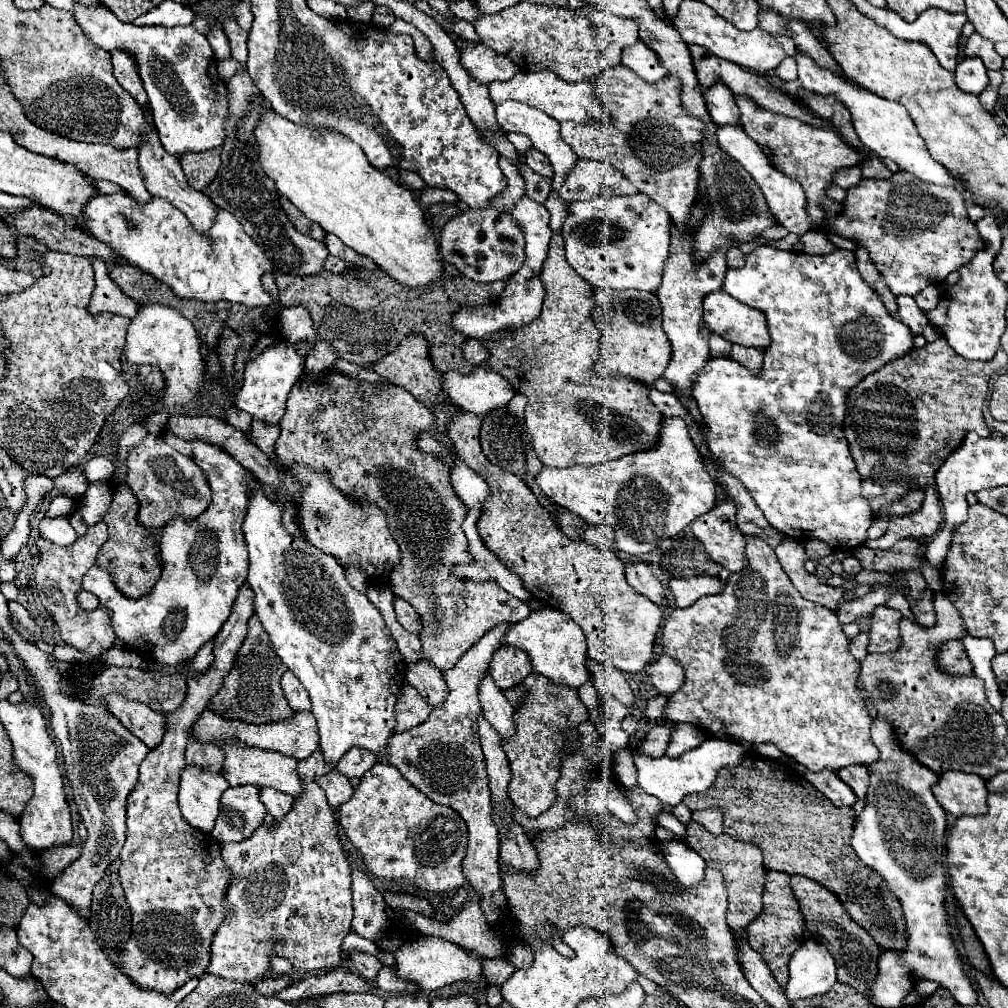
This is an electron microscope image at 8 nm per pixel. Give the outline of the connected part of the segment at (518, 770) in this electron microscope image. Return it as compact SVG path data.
M531 672L523 686L527 686L527 698L521 708L513 714L517 734L503 742L503 750L511 762L513 778L509 782L509 798L523 810L529 818L537 818L555 802L555 782L559 780L559 764L563 758L561 746L565 746L563 730L569 726L579 726L589 718L585 704L571 686L561 686L543 674Z

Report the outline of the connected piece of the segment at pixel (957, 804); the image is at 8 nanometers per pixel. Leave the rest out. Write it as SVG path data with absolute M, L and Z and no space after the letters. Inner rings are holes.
M945 772L933 786L933 794L945 812L953 816L977 816L987 812L985 780L965 772Z

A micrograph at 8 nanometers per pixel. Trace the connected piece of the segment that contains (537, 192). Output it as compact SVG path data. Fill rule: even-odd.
M521 166L521 170L519 170L521 174L523 174L523 178L525 178L525 182L527 182L527 188L525 188L525 194L531 198L531 200L535 200L535 202L539 202L539 204L545 204L545 200L547 200L547 196L549 196L549 192L551 192L551 180L549 178L541 178L539 174L535 174L529 166Z

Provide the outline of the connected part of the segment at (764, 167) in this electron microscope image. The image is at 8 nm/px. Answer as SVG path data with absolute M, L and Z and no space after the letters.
M721 126L717 130L717 138L719 138L721 150L725 150L733 158L737 158L737 162L741 162L741 166L745 166L745 170L757 180L757 184L761 186L761 190L767 198L771 212L775 214L775 220L781 226L785 226L789 232L805 234L809 230L811 222L809 222L809 216L805 210L805 194L803 194L801 186L793 178L781 174L781 170L777 170L773 164L769 164L769 158L765 156L761 146L757 146L757 142L753 142L753 138L749 138L739 126Z

